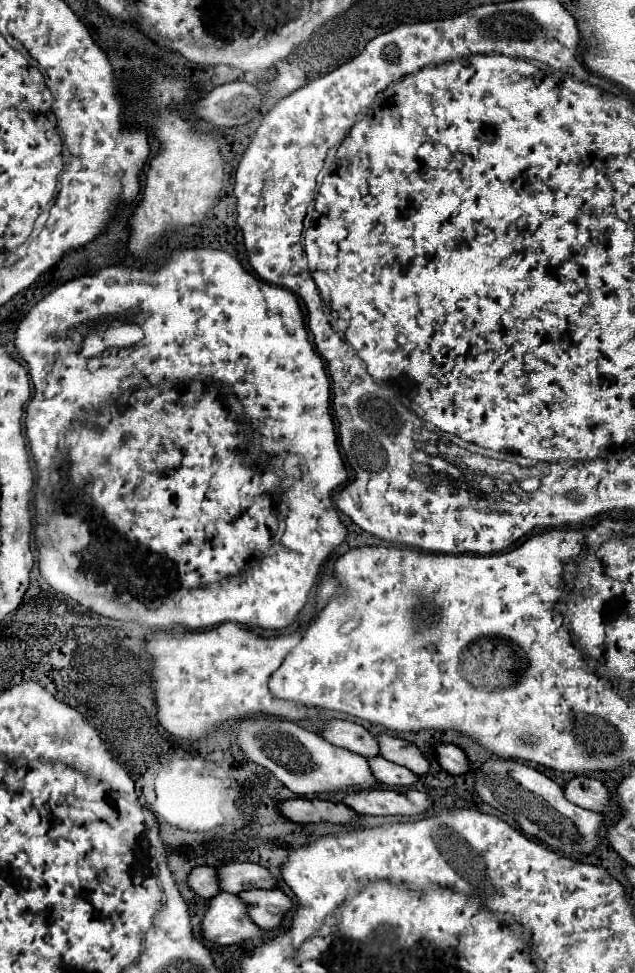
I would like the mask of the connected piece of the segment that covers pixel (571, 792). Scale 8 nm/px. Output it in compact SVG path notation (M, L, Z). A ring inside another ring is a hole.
M575 776L565 786L565 796L577 806L595 812L609 812L609 808L613 806L611 792L599 780L587 776Z

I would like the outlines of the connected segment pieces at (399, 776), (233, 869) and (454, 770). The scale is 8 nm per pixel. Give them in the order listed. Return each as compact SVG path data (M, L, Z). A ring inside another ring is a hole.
M383 756L369 758L369 764L371 764L375 778L387 786L413 786L419 780L417 774L413 774L411 770L407 770L403 766L397 766L397 764L385 760Z
M235 862L219 868L219 884L223 892L233 894L251 888L277 888L277 880L267 868L251 862Z
M439 744L437 746L437 760L453 776L461 776L461 774L469 772L469 760L459 746Z

